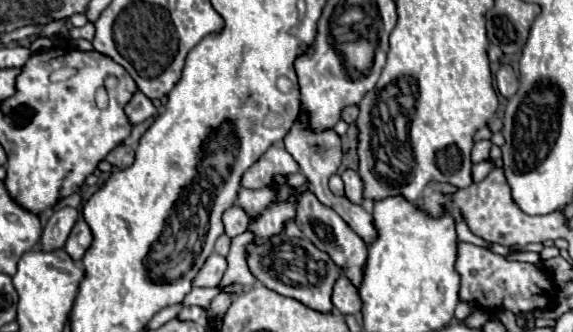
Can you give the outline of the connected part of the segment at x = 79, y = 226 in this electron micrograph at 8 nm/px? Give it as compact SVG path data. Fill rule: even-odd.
M79 218L65 242L65 250L75 262L79 262L85 256L85 252L91 248L91 242L93 242L93 234L91 234L89 226L83 218Z

